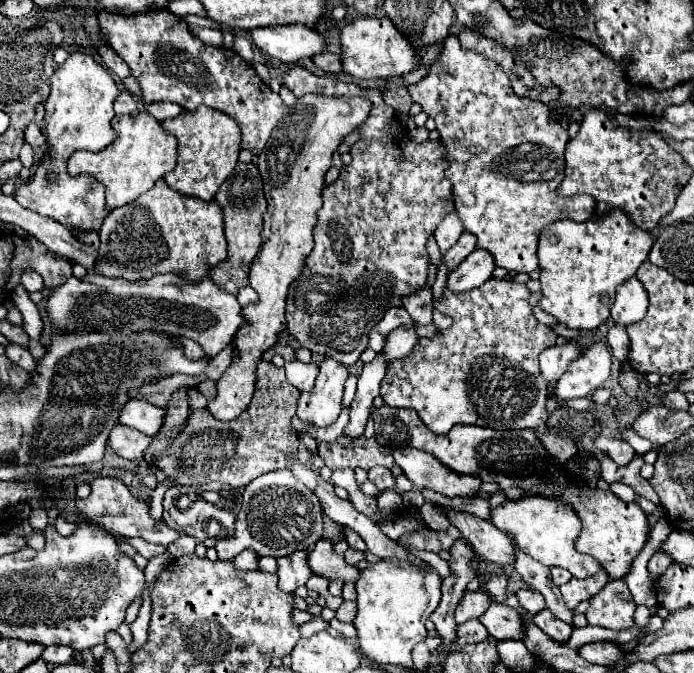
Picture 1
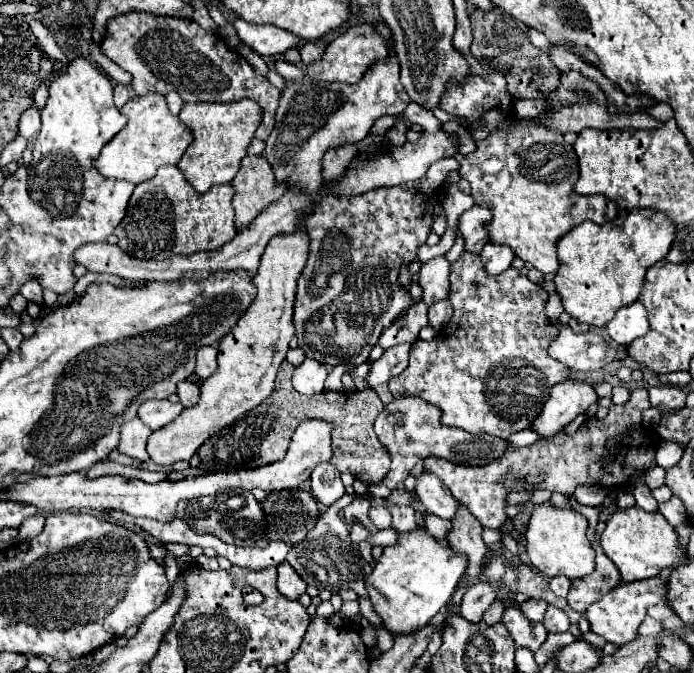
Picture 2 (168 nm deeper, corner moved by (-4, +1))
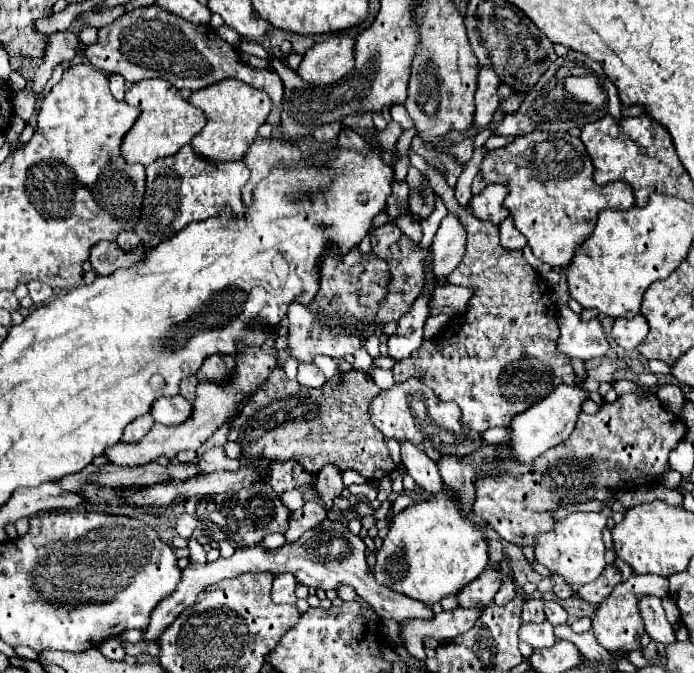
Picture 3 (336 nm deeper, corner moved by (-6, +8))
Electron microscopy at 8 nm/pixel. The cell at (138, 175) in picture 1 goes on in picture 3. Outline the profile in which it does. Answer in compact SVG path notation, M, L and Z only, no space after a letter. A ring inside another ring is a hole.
M142 80L134 84L126 92L126 102L130 106L140 108L138 120L134 122L134 126L128 130L120 144L120 156L126 164L148 166L158 158L176 154L178 148L186 146L198 134L198 130L204 128L206 122L204 114L188 100L184 100L180 92L166 80Z

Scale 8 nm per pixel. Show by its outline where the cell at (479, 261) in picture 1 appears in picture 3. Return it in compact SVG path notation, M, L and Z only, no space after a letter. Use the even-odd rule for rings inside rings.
M506 218L500 226L500 246L504 250L522 250L526 246L526 238L522 238L522 234L516 230L512 218Z

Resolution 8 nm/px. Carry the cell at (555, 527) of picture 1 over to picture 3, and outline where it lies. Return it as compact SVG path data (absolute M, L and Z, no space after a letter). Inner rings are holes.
M574 512L564 520L554 522L554 528L550 532L540 532L536 536L536 548L534 548L536 562L544 564L552 574L558 574L568 584L582 586L596 580L606 566L604 558L606 548L600 534L604 526L606 516L602 516L600 512Z

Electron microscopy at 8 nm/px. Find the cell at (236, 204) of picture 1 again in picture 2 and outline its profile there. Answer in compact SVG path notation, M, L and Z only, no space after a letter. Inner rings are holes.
M246 155L232 185L236 189L236 197L232 201L236 209L236 229L248 225L260 209L278 201L286 193L286 185L276 181L264 155Z

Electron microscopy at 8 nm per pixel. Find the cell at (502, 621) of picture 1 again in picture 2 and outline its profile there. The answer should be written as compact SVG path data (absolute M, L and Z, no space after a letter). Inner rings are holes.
M516 607L506 609L506 613L502 617L502 623L510 631L516 647L526 647L530 651L536 651L546 641L546 635L548 635L546 627L542 623L528 621L520 613L520 609L516 609Z

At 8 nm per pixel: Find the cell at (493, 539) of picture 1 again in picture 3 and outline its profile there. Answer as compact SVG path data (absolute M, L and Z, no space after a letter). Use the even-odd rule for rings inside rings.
M410 442L402 444L400 448L402 448L402 464L406 466L414 482L430 496L440 494L444 490L444 482L440 478L438 466L422 450L418 450L416 446L410 446Z

